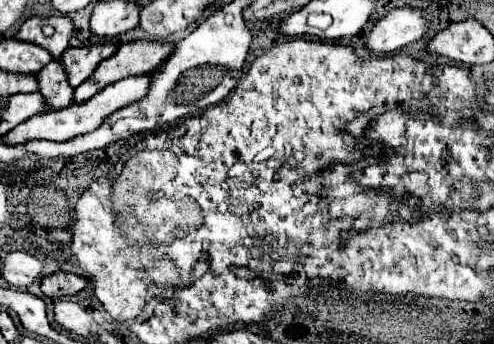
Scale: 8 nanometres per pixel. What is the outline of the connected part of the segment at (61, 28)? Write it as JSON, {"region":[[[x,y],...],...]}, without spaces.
{"region":[[[32,16],[22,24],[16,38],[24,42],[34,42],[46,48],[54,58],[60,58],[70,46],[70,36],[74,34],[74,22],[68,16]]]}

